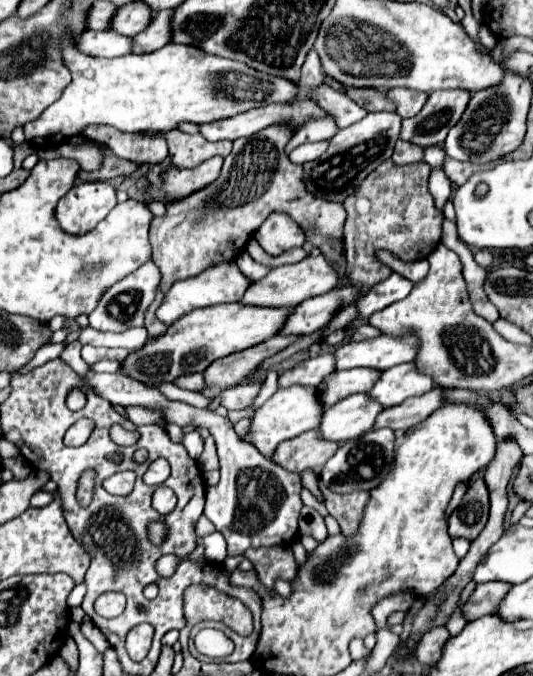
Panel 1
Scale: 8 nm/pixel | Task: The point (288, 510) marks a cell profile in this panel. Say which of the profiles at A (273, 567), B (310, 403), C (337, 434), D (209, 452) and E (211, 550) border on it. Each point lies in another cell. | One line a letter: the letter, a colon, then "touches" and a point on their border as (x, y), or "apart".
A: touches (265, 545)
B: touches (256, 448)
C: apart
D: touches (216, 450)
E: touches (225, 540)

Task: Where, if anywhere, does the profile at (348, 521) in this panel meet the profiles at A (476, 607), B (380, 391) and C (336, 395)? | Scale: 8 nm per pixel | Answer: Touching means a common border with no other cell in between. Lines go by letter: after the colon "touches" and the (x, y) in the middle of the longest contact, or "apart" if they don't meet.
A: apart
B: apart
C: apart

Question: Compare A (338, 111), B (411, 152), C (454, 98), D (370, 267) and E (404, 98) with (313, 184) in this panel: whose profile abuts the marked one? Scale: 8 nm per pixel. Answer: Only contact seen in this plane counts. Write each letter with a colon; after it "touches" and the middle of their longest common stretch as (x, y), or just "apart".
A: touches (354, 123)
B: touches (393, 148)
C: touches (400, 129)
D: touches (365, 178)
E: touches (398, 114)

